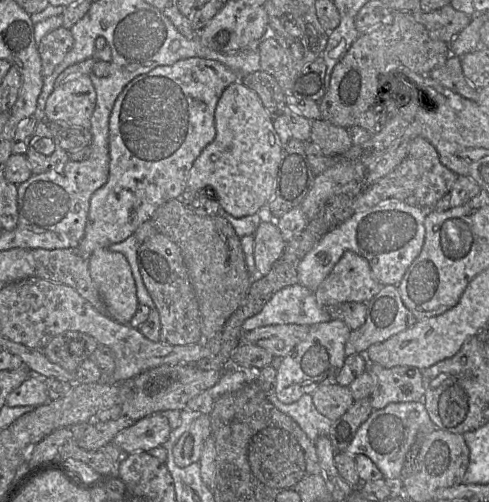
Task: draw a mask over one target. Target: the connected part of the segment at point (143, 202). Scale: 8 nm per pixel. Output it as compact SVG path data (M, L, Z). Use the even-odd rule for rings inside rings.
M191 57L179 60L169 66L158 66L152 69L150 72L134 78L125 86L125 88L117 97L110 114L108 180L102 187L97 189L90 198L89 212L84 236L77 246L77 249L82 257L89 258L92 252L98 248L108 248L111 244L124 241L129 236L133 235L140 225L146 221L150 221L151 217L160 206L169 200L181 198L185 195L187 192L187 180L189 172L194 161L201 154L203 149L215 139L215 109L217 103L224 90L232 83L240 80L241 75L226 67L219 61L201 57Z

